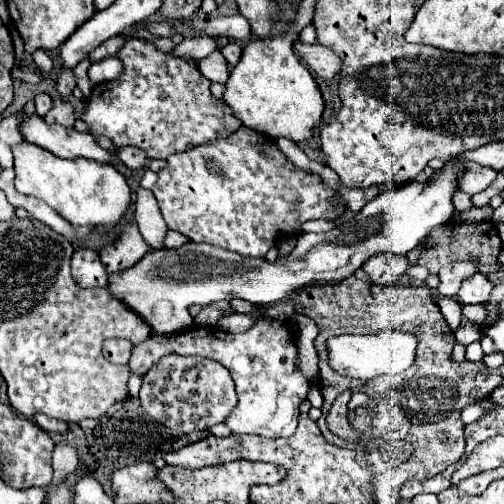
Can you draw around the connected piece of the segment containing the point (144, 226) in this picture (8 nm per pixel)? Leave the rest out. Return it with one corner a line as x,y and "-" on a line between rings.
138,188
136,190
136,224
140,228
140,234
152,248
162,248
164,236
166,236
166,222
158,210
156,198
150,190

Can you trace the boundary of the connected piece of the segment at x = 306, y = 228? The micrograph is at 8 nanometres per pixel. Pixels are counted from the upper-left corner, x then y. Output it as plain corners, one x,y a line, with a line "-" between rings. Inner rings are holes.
310,220
302,224
302,232
328,232
334,228
334,222
328,220

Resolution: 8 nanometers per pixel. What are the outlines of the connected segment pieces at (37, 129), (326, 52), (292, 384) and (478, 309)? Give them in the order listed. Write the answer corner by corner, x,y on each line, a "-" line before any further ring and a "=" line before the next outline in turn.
24,116
24,140
66,160
88,158
100,164
112,164
118,158
116,152
100,148
92,134
64,130
62,126
46,126
40,116
=
298,42
294,46
298,50
298,56
322,78
322,80
334,80
342,70
342,60
332,52
330,48
322,44
302,44
=
258,318
244,334
228,334
220,328
194,326
184,334
158,336
154,334
148,342
142,342
132,350
130,368
134,374
146,374
152,364
168,354
180,356
204,356
220,362
232,374
238,394
238,406
228,416
226,424
234,434
260,434
260,436
292,436
298,426
298,406
306,400
310,380
298,368
298,342
290,322
280,318
=
478,304
478,306
462,306
462,316
466,316
470,322
482,326
486,316
488,316
488,310
482,304

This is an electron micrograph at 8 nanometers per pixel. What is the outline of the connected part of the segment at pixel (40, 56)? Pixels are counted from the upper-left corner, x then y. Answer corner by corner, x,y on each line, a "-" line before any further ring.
36,50
36,52
32,54
32,58
40,71
46,74
49,74
51,72
53,68
53,62
46,54
46,52
42,52
42,50

